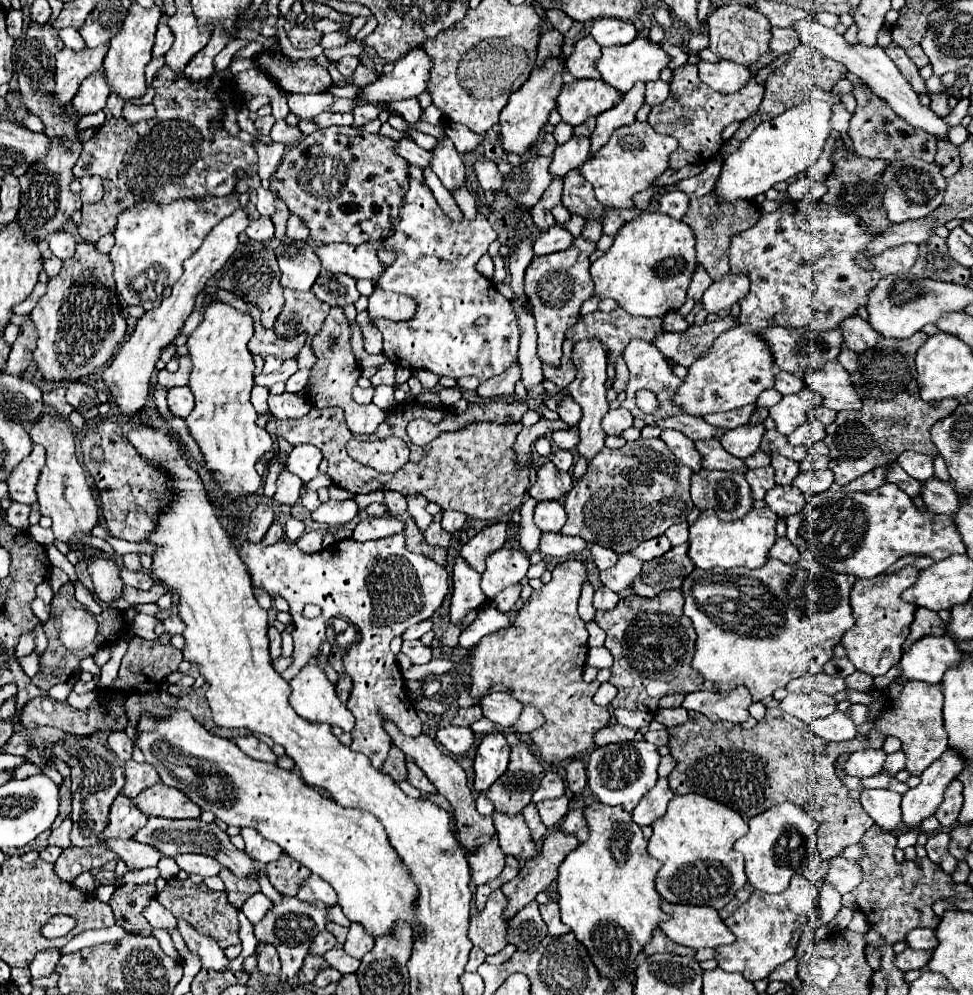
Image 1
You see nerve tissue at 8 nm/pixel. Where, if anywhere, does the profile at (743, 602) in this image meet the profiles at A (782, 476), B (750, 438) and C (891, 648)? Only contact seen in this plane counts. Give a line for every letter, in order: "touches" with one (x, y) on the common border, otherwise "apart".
A: apart
B: apart
C: touches (851, 611)

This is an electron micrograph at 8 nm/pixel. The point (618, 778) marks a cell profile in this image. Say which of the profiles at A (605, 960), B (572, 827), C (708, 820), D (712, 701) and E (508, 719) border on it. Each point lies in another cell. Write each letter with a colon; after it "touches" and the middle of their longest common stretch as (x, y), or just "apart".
A: touches (614, 805)
B: apart
C: apart
D: apart
E: apart

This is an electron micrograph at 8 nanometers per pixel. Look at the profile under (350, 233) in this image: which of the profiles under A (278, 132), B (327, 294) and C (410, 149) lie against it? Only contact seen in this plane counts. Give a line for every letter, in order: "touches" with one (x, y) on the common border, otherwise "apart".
A: touches (296, 143)
B: apart
C: touches (398, 154)

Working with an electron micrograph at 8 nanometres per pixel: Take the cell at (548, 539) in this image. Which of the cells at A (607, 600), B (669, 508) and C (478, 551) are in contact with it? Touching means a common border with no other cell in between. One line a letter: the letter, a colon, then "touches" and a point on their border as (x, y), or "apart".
A: apart
B: touches (575, 535)
C: apart

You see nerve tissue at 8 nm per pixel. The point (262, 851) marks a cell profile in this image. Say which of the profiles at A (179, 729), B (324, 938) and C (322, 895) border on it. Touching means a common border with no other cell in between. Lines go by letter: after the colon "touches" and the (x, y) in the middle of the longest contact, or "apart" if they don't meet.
A: touches (265, 838)
B: apart
C: apart

